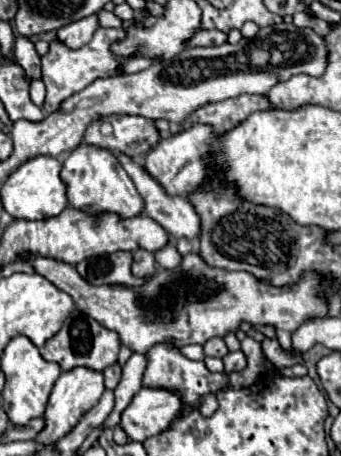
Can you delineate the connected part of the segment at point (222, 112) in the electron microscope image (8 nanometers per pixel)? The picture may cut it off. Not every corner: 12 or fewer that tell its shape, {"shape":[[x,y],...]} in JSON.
{"shape":[[241,94],[191,112],[177,132],[209,124],[223,136],[259,110],[271,110],[263,94]]}

